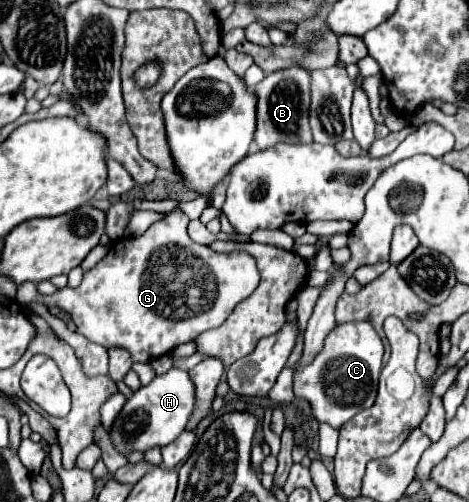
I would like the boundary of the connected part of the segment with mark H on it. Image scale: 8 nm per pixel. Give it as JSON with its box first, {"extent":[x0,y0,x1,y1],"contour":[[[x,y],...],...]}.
{"extent":[109,369,195,457],"contour":[[[171,369],[165,375],[155,377],[149,385],[139,387],[131,395],[131,399],[127,399],[121,413],[117,415],[109,431],[113,447],[123,457],[127,457],[133,451],[145,453],[153,447],[165,447],[167,443],[175,441],[179,433],[183,433],[187,419],[191,415],[193,403],[195,403],[195,391],[193,391],[193,383],[187,371]]]}

